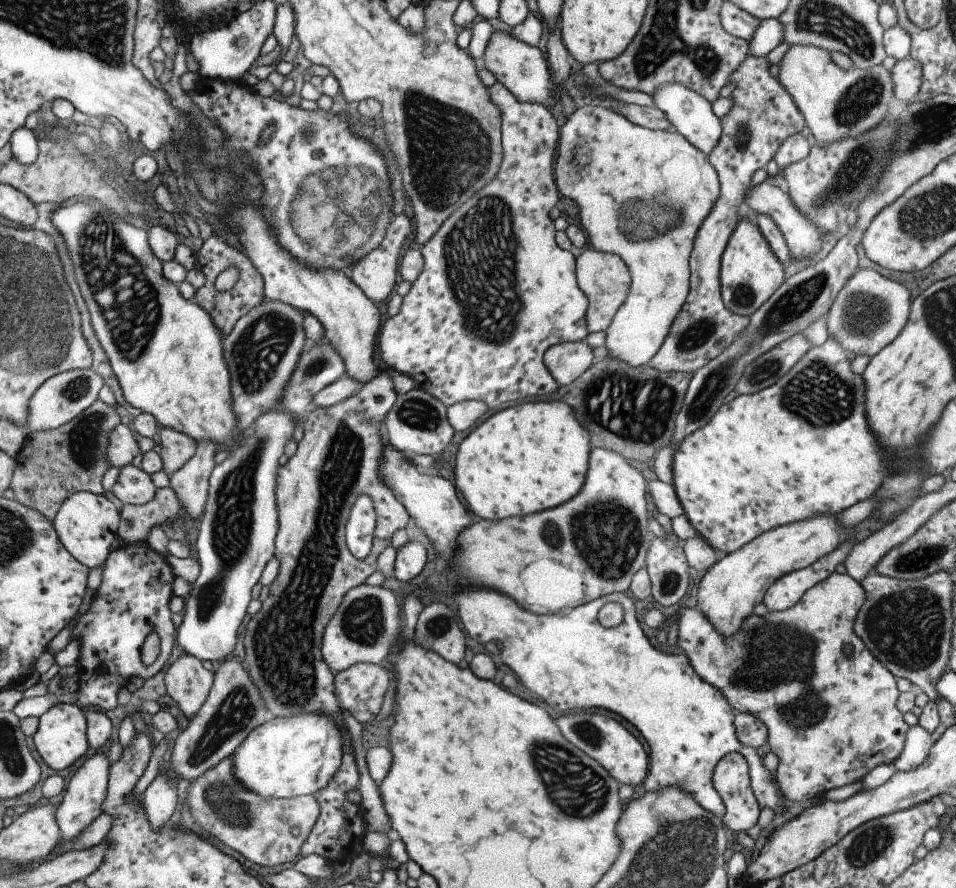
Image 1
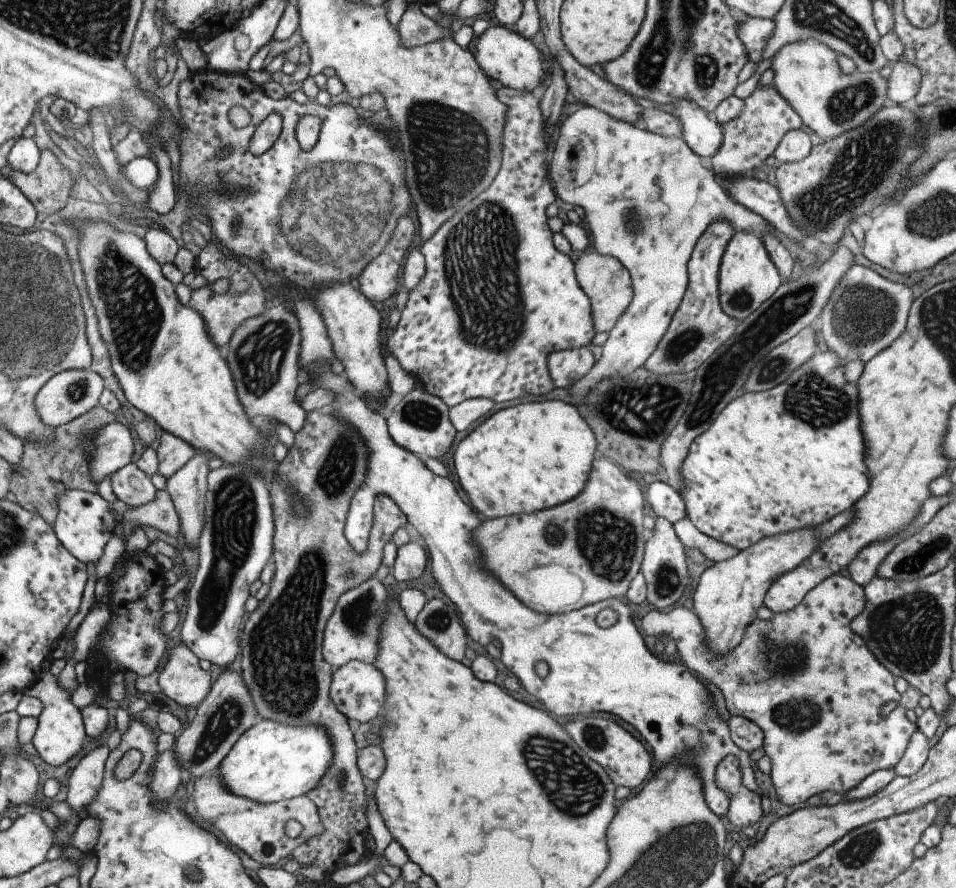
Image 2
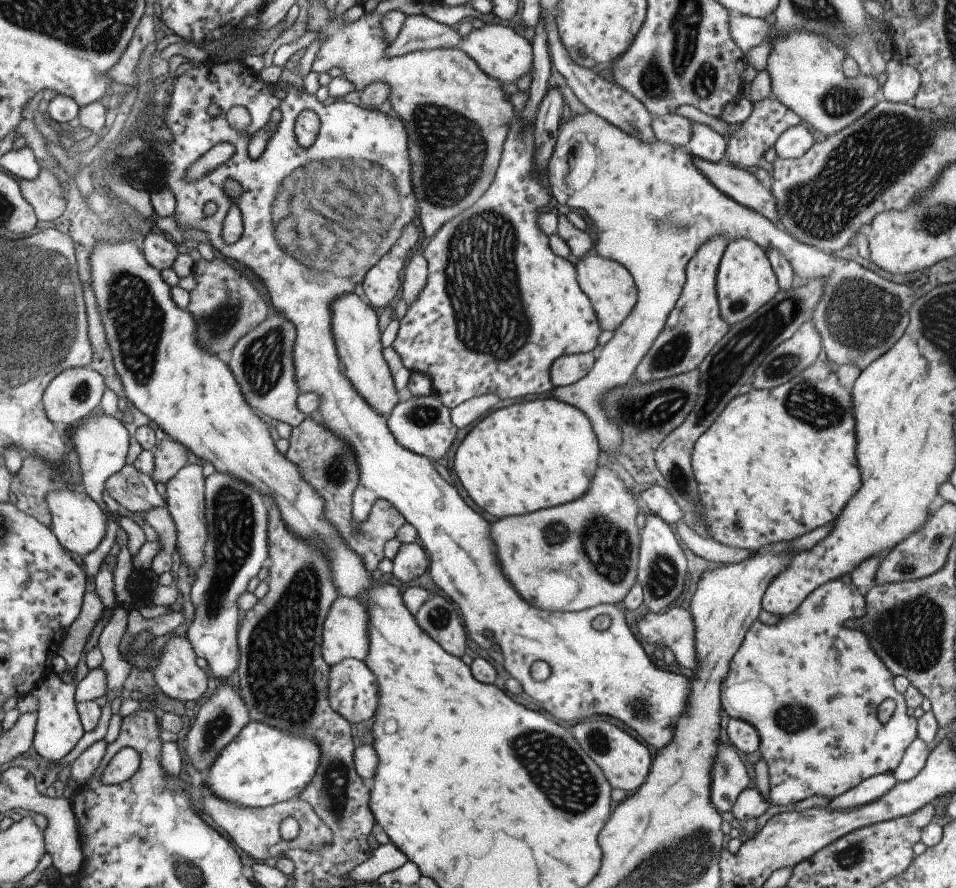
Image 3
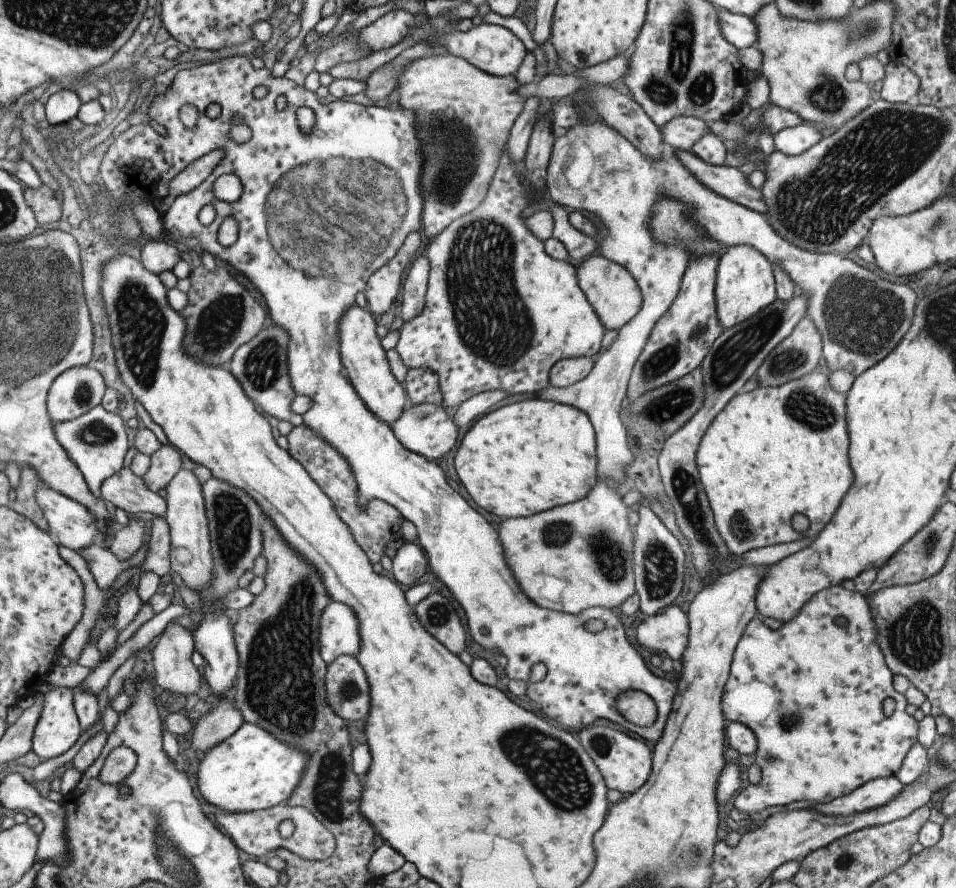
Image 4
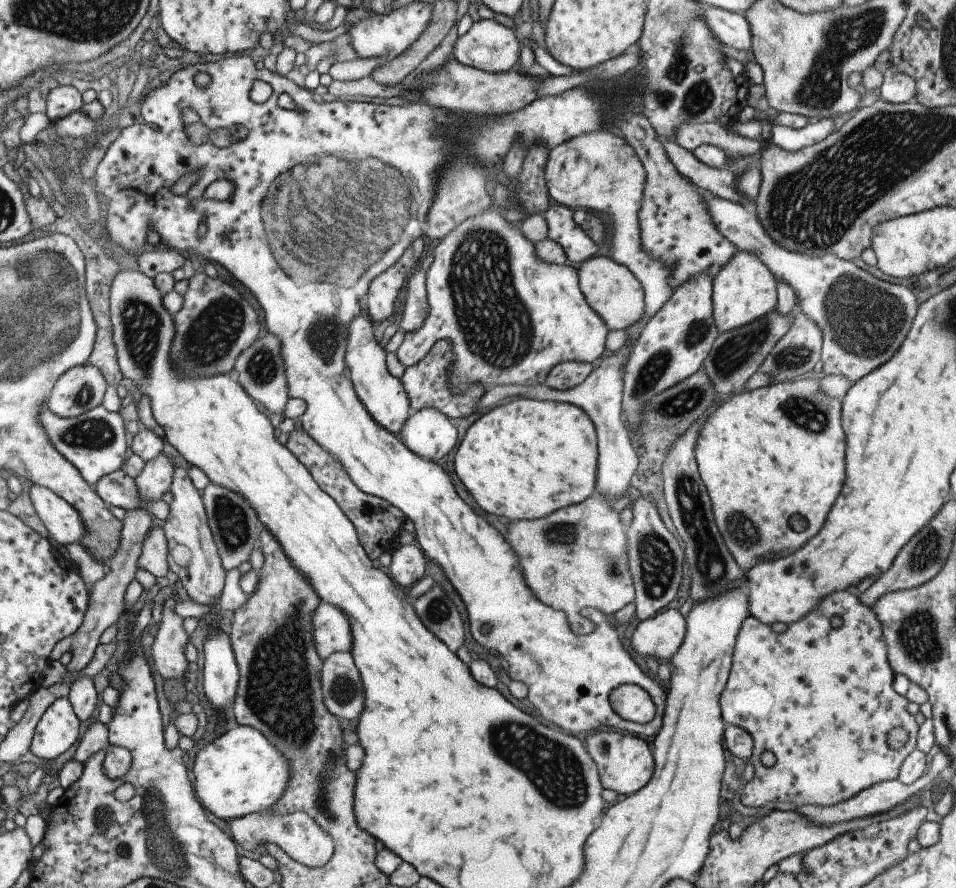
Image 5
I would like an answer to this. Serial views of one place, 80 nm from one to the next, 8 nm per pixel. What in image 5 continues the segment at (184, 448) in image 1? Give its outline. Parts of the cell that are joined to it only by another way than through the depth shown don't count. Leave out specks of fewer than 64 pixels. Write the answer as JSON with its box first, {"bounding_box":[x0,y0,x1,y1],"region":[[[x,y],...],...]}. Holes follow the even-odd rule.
{"bounding_box":[133,452,173,503],"region":[[[162,452],[154,459],[148,460],[133,479],[138,499],[143,503],[158,501],[164,492],[170,490],[173,469],[173,465]]]}

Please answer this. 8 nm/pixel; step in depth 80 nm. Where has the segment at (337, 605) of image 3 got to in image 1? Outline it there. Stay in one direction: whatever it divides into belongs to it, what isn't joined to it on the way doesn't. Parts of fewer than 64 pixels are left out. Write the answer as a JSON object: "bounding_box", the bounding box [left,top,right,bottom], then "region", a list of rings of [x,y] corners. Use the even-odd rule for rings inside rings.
{"bounding_box":[320,584,401,673],"region":[[[361,584],[348,590],[342,596],[339,606],[327,621],[322,632],[320,653],[330,671],[332,673],[341,672],[344,668],[355,663],[382,665],[386,654],[395,647],[395,642],[397,642],[399,632],[401,632],[401,625],[397,621],[401,613],[399,605],[400,598],[397,598],[393,592],[381,587],[381,585]]]}

